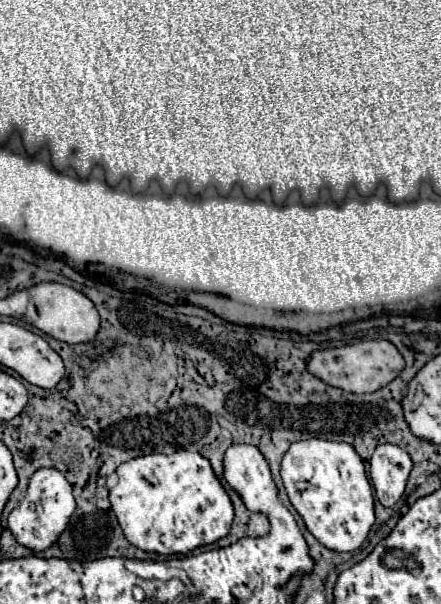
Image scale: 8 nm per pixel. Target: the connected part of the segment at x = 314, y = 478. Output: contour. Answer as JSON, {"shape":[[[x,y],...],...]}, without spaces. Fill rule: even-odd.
{"shape":[[[319,438],[293,442],[281,460],[281,478],[291,504],[321,544],[337,552],[351,552],[365,542],[375,522],[373,490],[353,446]]]}

